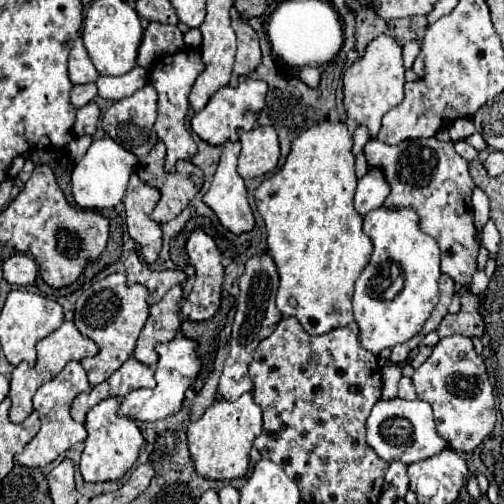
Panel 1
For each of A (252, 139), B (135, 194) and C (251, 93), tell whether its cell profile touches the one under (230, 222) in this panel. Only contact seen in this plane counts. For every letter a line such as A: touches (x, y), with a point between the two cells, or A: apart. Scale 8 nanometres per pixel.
A: touches (237, 160)
B: apart
C: touches (228, 140)

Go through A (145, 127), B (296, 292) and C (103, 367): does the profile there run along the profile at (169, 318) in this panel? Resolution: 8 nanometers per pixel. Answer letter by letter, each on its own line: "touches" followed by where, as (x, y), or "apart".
A: apart
B: apart
C: touches (141, 330)

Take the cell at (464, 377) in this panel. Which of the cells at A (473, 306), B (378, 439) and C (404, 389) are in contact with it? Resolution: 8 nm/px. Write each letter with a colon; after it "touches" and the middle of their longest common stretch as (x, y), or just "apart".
A: touches (457, 334)
B: touches (434, 420)
C: touches (414, 387)

